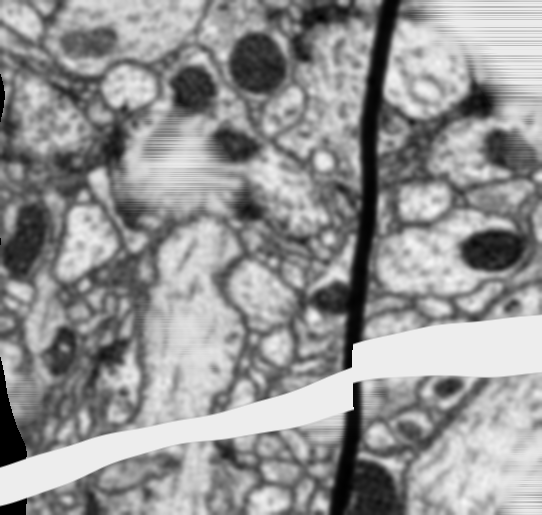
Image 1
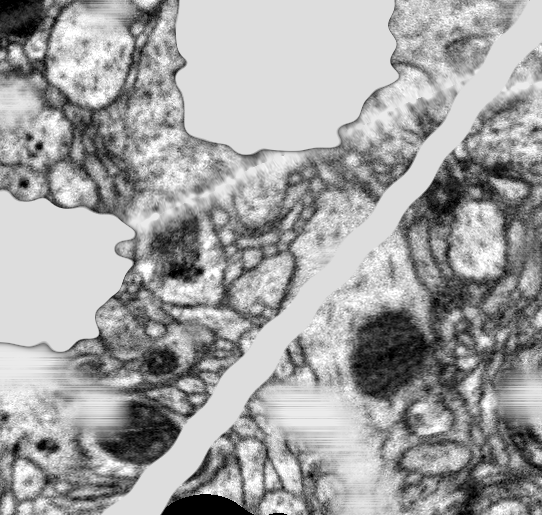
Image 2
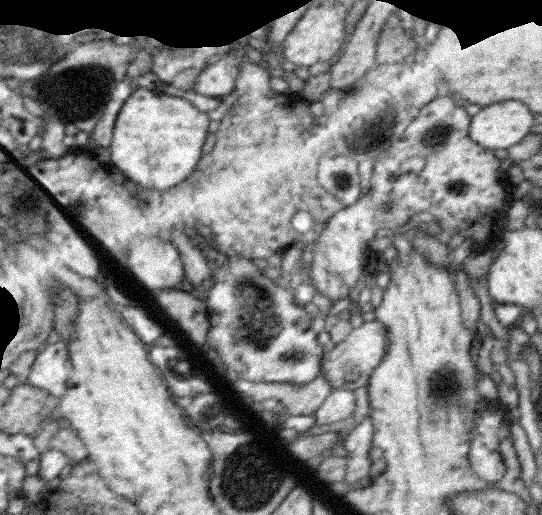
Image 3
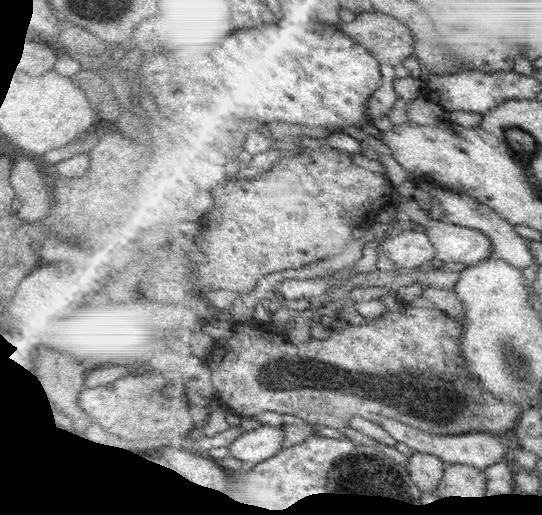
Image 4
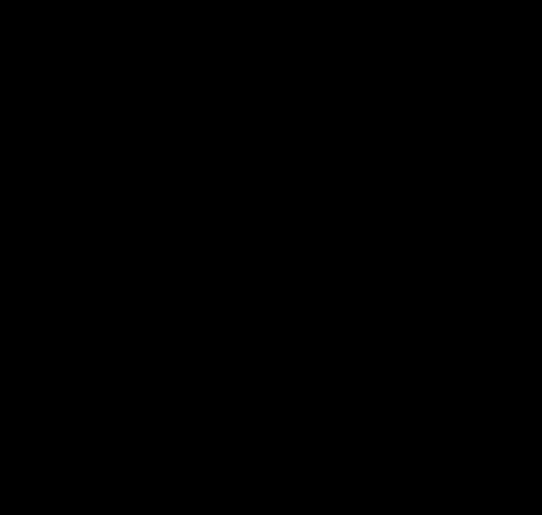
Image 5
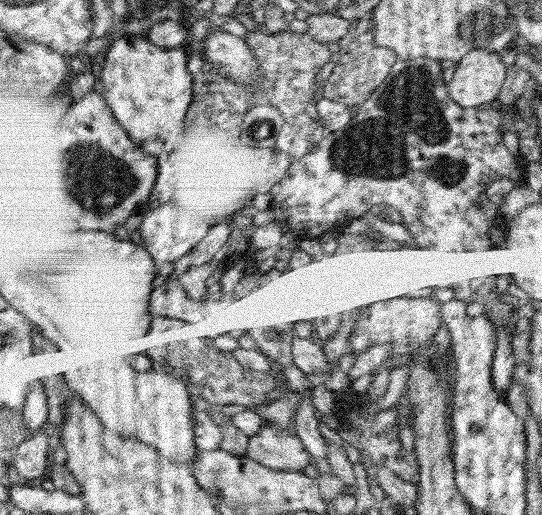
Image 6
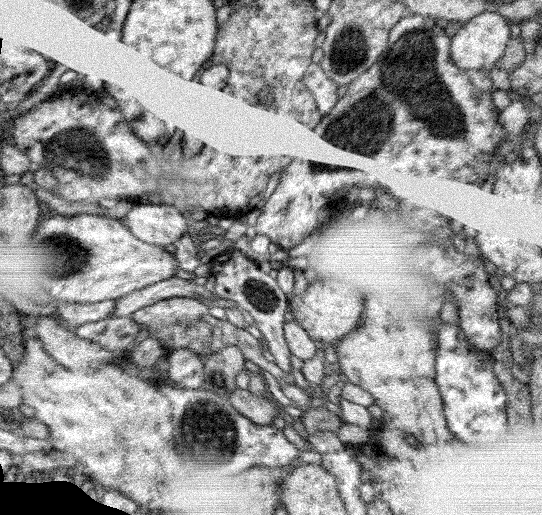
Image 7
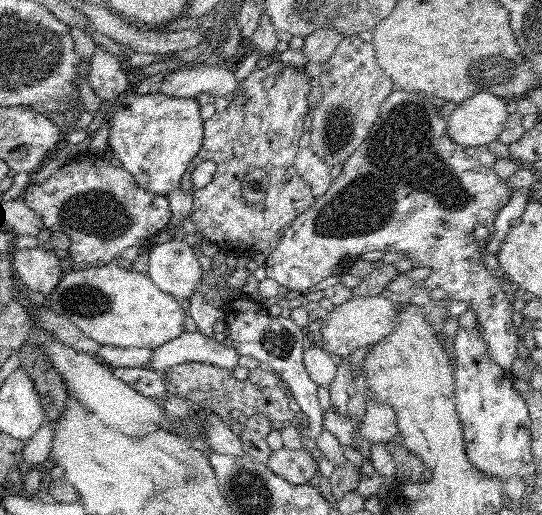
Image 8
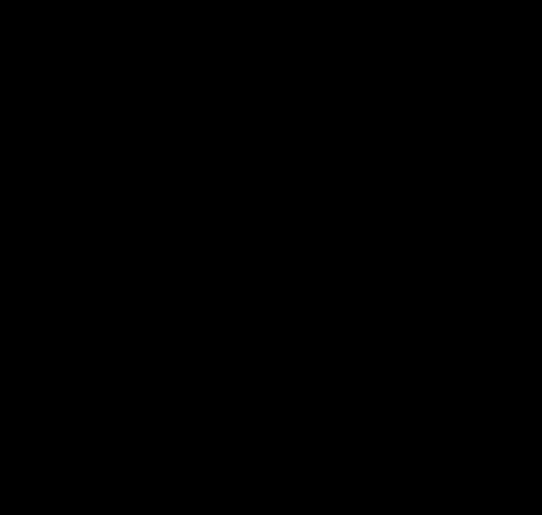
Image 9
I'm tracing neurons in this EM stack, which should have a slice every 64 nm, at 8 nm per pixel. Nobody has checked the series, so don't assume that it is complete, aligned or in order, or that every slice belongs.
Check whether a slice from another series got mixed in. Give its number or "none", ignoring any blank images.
4

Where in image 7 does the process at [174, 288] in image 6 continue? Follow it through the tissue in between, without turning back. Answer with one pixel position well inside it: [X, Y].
[173, 287]

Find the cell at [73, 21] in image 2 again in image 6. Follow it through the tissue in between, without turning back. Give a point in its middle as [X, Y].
[147, 88]

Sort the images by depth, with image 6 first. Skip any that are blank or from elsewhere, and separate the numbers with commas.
6, 8, 7, 1, 3, 2

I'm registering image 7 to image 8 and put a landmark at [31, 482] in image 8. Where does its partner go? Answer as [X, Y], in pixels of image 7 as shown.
[10, 419]

